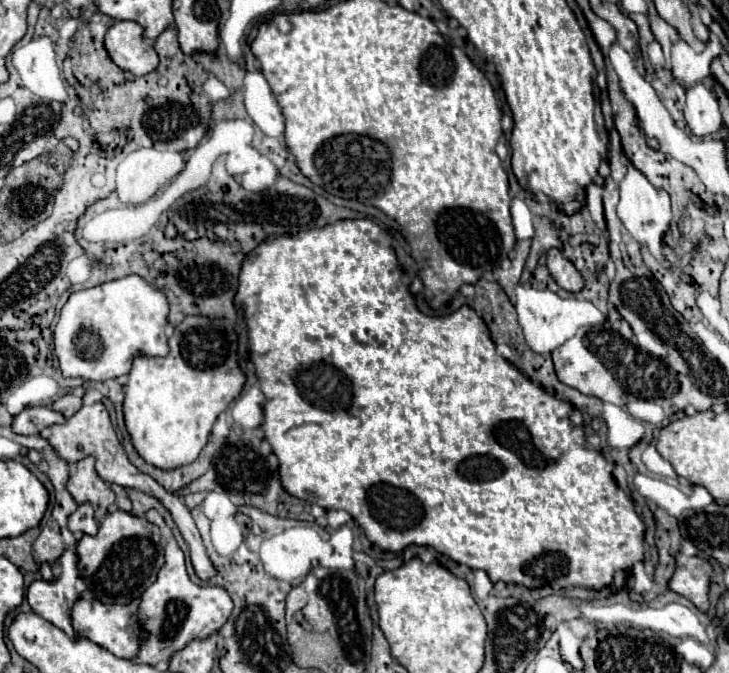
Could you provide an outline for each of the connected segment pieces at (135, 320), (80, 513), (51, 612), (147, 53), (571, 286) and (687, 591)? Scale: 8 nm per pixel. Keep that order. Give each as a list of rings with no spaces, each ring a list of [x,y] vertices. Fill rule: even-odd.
[[[128,275],[70,295],[68,303],[62,307],[60,319],[54,329],[54,353],[58,357],[64,377],[82,377],[88,381],[116,379],[130,371],[132,359],[136,355],[164,357],[168,353],[168,339],[164,333],[166,325],[168,325],[168,301],[164,293],[148,285],[142,277]]]
[[[90,503],[78,505],[78,509],[68,519],[68,529],[72,533],[80,531],[80,533],[86,533],[86,535],[94,535],[98,531],[98,523],[94,519],[94,507]]]
[[[68,549],[60,557],[62,575],[54,581],[34,581],[28,589],[28,603],[36,615],[50,621],[58,629],[62,629],[70,639],[78,639],[72,627],[72,605],[76,603],[76,589],[74,583],[78,579],[76,569],[76,553]]]
[[[114,21],[104,35],[104,49],[120,69],[134,75],[146,75],[158,65],[154,47],[144,41],[142,27],[134,21]]]
[[[550,249],[548,257],[546,257],[546,267],[552,275],[552,279],[566,291],[570,293],[578,293],[584,287],[584,279],[582,275],[576,271],[574,265],[570,265],[568,259],[562,257],[562,253],[558,249]]]
[[[676,555],[676,571],[668,587],[686,599],[690,599],[700,611],[708,611],[708,585],[710,585],[712,567],[700,557]]]

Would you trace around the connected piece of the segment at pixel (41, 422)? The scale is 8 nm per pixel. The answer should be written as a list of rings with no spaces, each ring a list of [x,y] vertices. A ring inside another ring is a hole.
[[[26,407],[20,415],[14,417],[12,429],[14,433],[20,433],[20,435],[34,435],[54,423],[64,423],[64,421],[66,419],[62,417],[62,413],[50,407]]]

